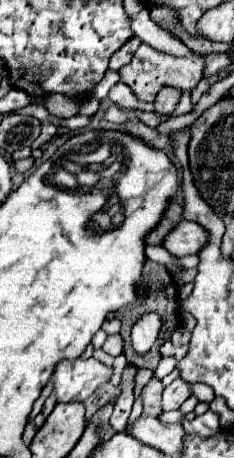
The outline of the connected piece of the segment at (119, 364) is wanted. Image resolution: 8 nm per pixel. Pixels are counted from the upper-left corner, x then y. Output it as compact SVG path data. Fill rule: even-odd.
M120 355L115 359L114 364L112 365L113 374L110 379L110 383L114 386L119 385L119 381L121 382L122 373L125 367L128 365L126 357L124 355Z

